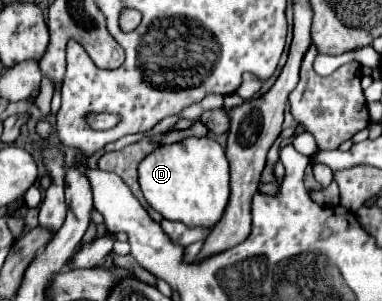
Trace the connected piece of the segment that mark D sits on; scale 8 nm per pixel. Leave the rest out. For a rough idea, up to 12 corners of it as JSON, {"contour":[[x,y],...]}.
{"contour":[[189,136],[139,164],[169,220],[215,226],[229,198],[225,150]]}

